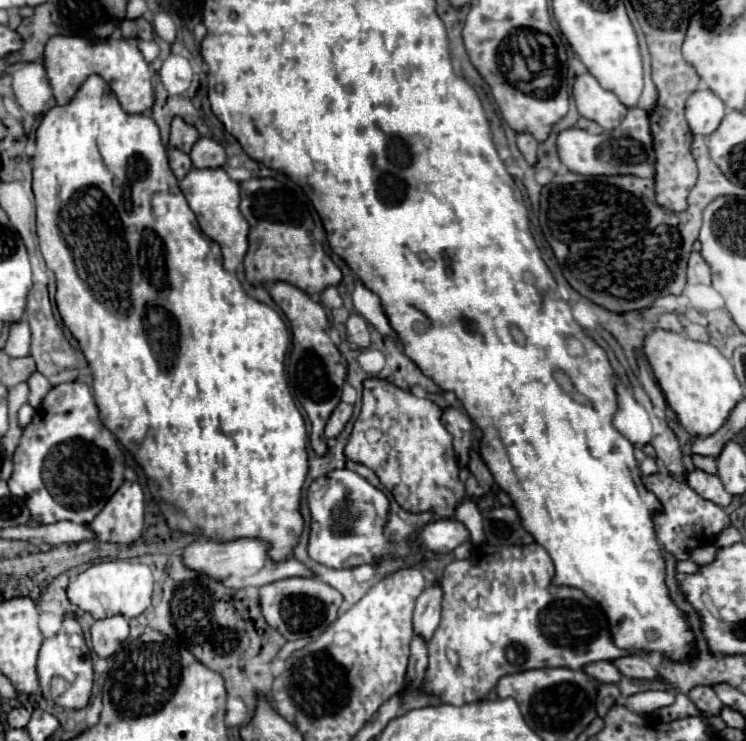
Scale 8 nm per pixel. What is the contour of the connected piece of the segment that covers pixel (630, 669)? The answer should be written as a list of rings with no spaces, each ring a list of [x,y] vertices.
[[[626,655],[626,657],[618,657],[610,661],[622,675],[628,677],[638,677],[638,679],[656,679],[658,673],[650,667],[650,663],[642,657],[642,655]]]

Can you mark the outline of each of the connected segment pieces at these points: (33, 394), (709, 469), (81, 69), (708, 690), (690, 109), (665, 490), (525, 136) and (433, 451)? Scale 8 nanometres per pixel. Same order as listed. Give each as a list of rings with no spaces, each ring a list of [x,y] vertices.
[[[34,373],[34,375],[28,379],[28,385],[30,385],[30,405],[36,409],[36,407],[42,403],[44,395],[52,389],[52,385],[50,385],[48,379],[44,379],[44,375],[40,375],[40,373]]]
[[[692,455],[694,467],[706,471],[706,473],[716,473],[716,459],[714,457],[704,457],[704,455]]]
[[[56,35],[46,43],[44,49],[44,69],[56,99],[56,105],[68,105],[80,85],[90,75],[100,75],[110,89],[116,93],[122,109],[130,115],[144,113],[154,103],[154,91],[152,91],[152,75],[150,67],[144,61],[138,47],[128,39],[106,39],[102,43],[92,43],[84,37],[64,37]]]
[[[696,687],[688,693],[688,697],[696,703],[696,707],[704,713],[704,715],[720,715],[720,711],[724,709],[724,703],[718,699],[718,695],[714,693],[712,687]]]
[[[708,89],[694,91],[686,101],[686,121],[694,135],[710,135],[724,117],[724,103]]]
[[[662,473],[646,475],[644,485],[664,505],[664,511],[656,515],[656,531],[658,531],[658,539],[664,545],[664,549],[678,561],[688,559],[690,551],[694,551],[696,547],[702,547],[706,543],[712,543],[710,537],[716,537],[722,529],[730,527],[730,517],[720,505],[716,505],[708,499],[702,499],[686,483],[680,483],[670,475],[662,475]]]
[[[518,133],[516,135],[516,143],[518,143],[518,149],[524,155],[524,159],[530,165],[536,165],[536,159],[538,159],[538,141],[530,133]]]
[[[370,377],[364,381],[362,411],[344,453],[348,459],[372,469],[402,509],[454,517],[456,505],[464,499],[464,485],[458,479],[452,435],[442,425],[440,415],[442,409],[430,399],[414,397],[386,379]]]

